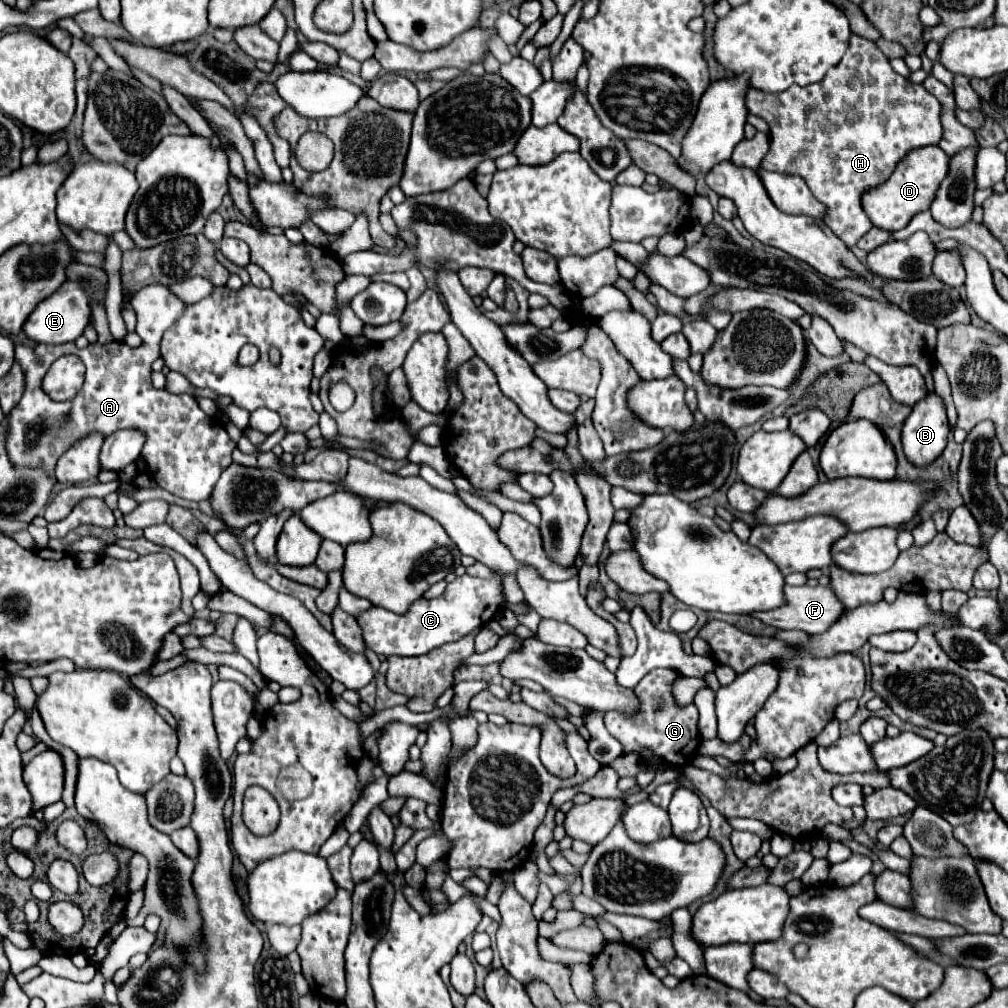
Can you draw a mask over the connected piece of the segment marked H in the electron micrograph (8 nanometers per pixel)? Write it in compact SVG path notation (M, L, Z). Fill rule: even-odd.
M852 35L844 59L830 69L822 81L806 87L792 85L778 95L750 89L746 93L746 109L748 113L762 117L770 127L770 151L766 153L762 167L766 171L800 175L812 195L826 207L826 217L822 217L822 221L848 247L856 245L856 241L872 229L872 223L860 205L860 195L870 187L882 185L910 149L938 145L942 139L940 103L926 93L922 85L910 83L906 77L894 73L884 53L872 41L858 35Z

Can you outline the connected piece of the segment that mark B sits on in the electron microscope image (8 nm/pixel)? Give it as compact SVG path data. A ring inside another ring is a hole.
M928 393L924 401L912 407L912 415L902 427L902 445L908 461L914 465L934 461L944 451L948 433L946 405L936 393Z

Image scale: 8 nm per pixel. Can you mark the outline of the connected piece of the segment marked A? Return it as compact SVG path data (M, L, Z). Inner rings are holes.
M164 285L142 287L132 297L130 305L137 316L135 331L144 341L142 347L132 349L116 341L106 345L92 343L86 349L78 349L74 343L16 347L16 361L26 373L26 391L10 413L10 439L6 445L10 461L18 467L40 467L54 475L58 457L90 431L110 435L118 429L142 429L146 433L142 455L146 457L154 481L176 497L204 501L210 497L222 469L232 463L230 455L236 443L216 419L208 417L198 407L192 395L158 391L150 379L150 365L160 357L162 333L184 313L186 305ZM62 355L76 355L86 365L86 377L76 397L60 403L50 399L40 383L50 365Z

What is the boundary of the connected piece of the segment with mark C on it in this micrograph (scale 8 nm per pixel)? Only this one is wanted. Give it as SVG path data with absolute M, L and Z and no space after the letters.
M492 571L490 579L478 579L470 575L456 577L452 583L446 585L440 597L414 601L414 605L410 605L406 615L396 615L382 607L370 607L366 613L360 613L356 621L362 627L366 645L376 655L410 657L410 655L424 655L444 643L458 641L460 637L488 623L498 609L508 609L514 615L524 615L528 611L528 603L522 601L518 605L510 605L502 595L502 575L498 571Z

